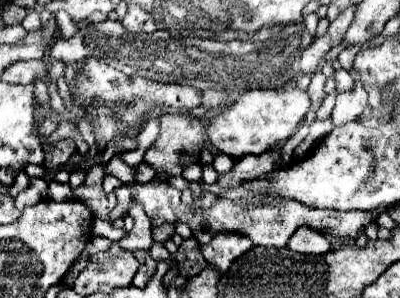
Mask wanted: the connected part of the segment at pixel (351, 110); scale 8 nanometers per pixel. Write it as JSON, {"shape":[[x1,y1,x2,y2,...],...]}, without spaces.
{"shape":[[354,70,350,74,356,78,356,88,352,92,344,92,344,94,336,96,336,106,332,110,332,122,334,122,334,126,342,126,346,122,358,120,360,114,366,108,366,100,368,100,366,90,362,88,362,82,360,82,358,74]]}

